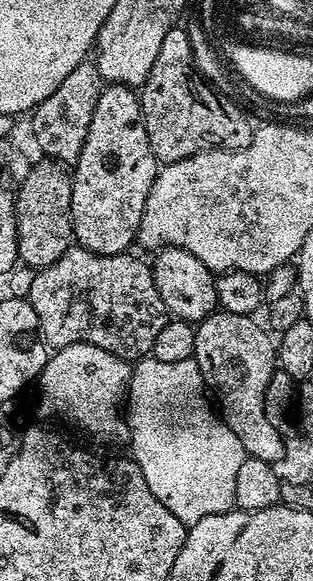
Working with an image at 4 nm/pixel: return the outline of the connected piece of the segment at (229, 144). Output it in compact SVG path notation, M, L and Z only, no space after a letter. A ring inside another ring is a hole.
M184 27L167 31L155 67L151 67L151 75L140 86L139 96L141 118L158 163L187 159L196 153L208 153L210 149L245 149L253 141L255 125L245 118L242 106L221 96L198 71L193 62L191 39Z

